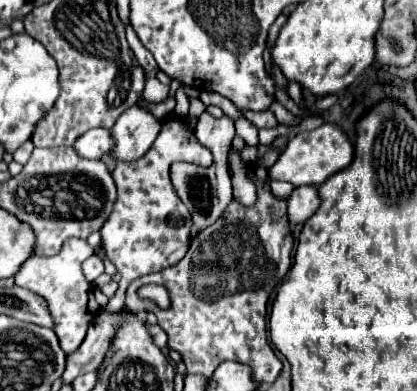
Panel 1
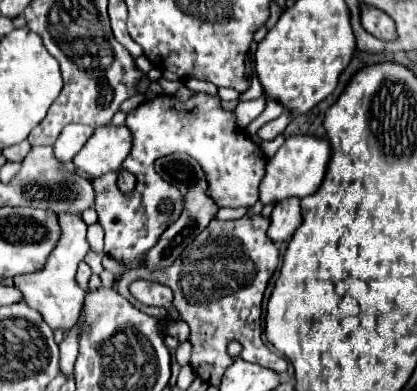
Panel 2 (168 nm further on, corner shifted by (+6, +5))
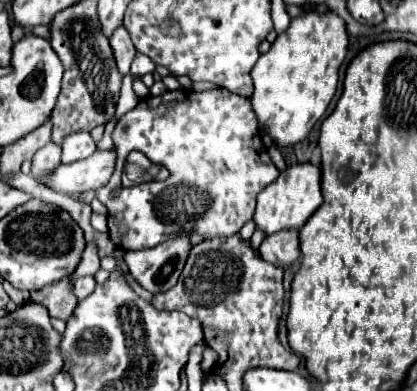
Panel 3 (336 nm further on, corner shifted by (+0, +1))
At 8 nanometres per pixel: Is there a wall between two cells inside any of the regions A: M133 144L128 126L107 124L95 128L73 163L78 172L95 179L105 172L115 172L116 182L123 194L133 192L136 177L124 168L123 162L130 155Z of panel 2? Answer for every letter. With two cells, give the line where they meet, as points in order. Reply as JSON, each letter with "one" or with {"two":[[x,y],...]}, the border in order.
{"A":"one"}

